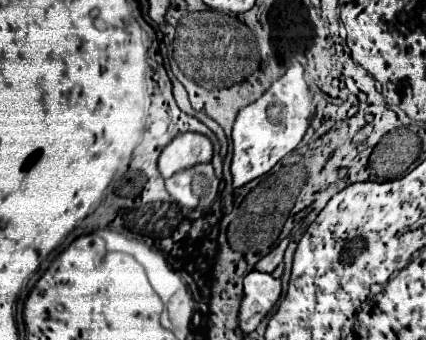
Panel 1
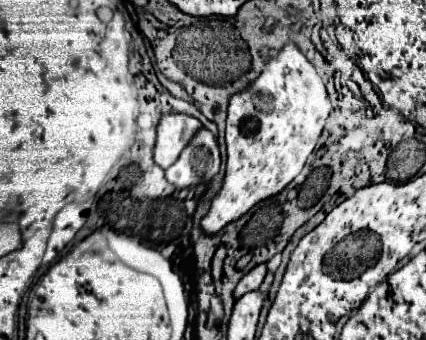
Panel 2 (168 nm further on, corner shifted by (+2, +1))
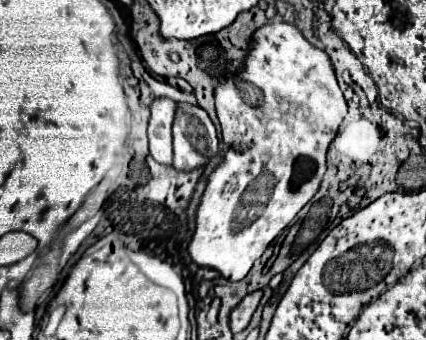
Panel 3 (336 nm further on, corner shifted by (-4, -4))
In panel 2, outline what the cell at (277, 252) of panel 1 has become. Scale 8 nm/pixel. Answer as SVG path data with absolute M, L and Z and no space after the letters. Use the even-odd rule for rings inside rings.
M266 264L254 266L254 268L238 282L238 286L236 286L236 290L234 290L234 298L240 298L242 294L246 294L246 290L256 290L256 288L262 284L264 276L266 276Z

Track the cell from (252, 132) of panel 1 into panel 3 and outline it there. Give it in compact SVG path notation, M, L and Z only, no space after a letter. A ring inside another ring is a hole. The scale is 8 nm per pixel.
M266 23L264 27L258 27L254 33L252 33L252 41L248 45L248 53L244 57L244 67L242 69L234 69L230 71L230 75L220 81L216 87L214 87L214 103L216 103L216 115L218 115L218 121L220 121L220 127L222 127L222 141L228 145L228 151L224 153L224 159L222 163L210 173L208 177L208 183L206 183L206 189L202 193L202 199L198 203L198 209L196 209L196 231L188 243L188 253L192 257L192 261L198 265L198 267L204 267L204 269L214 269L218 271L226 281L240 281L248 275L248 271L252 269L254 261L262 257L262 253L266 251L266 247L294 221L294 217L298 215L298 211L316 195L316 191L320 189L320 183L322 183L322 177L326 173L326 151L328 151L328 145L332 143L336 131L338 131L338 125L342 123L344 115L346 115L346 99L338 87L338 81L336 81L336 73L334 73L334 65L330 61L330 57L314 47L312 43L308 43L304 39L304 35L300 33L300 29L292 23ZM256 181L258 185L258 207L242 207L242 195L244 191Z

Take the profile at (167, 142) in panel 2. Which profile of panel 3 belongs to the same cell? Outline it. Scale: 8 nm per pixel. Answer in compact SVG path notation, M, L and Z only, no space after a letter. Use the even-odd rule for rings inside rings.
M158 97L150 105L148 121L148 141L150 155L158 163L172 163L172 121L176 113L176 103L166 97Z

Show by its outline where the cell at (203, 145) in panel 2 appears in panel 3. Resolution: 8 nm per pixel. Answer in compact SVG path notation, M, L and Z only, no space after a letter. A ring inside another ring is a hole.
M176 103L172 147L172 165L178 171L192 171L196 167L204 167L204 163L218 155L216 127L212 125L208 113L202 107L190 103Z

